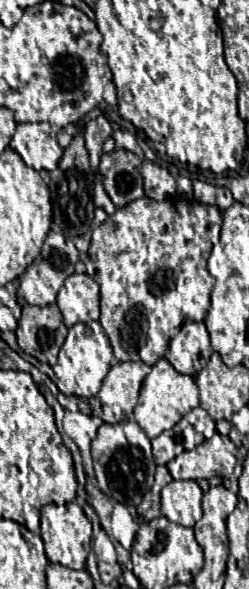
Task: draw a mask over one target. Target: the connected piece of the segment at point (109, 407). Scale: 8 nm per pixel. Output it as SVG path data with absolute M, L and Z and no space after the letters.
M116 362L106 374L100 392L88 400L92 415L100 417L105 423L118 423L124 420L134 420L134 406L138 402L138 392L142 380L150 374L150 366L144 362Z

